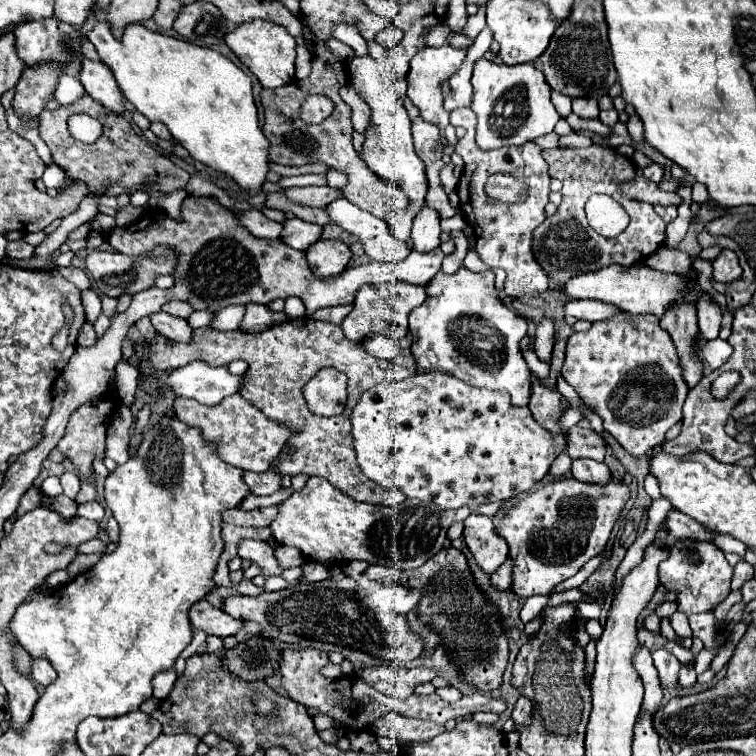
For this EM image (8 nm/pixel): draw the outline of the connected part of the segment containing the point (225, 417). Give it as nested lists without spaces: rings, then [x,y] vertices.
[[[238,394],[228,396],[226,400],[222,400],[222,404],[216,406],[202,406],[196,400],[176,398],[174,410],[184,424],[192,428],[200,428],[202,438],[206,438],[206,442],[210,442],[216,448],[218,456],[224,462],[234,464],[242,470],[266,472],[270,468],[270,462],[282,450],[282,446],[290,436],[290,430],[286,426],[268,420],[262,412],[258,412],[258,408],[248,404]]]

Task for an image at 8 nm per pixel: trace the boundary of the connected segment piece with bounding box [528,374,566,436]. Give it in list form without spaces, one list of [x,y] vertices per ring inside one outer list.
[[[532,374],[532,398],[528,406],[538,426],[546,428],[552,436],[560,436],[564,432],[558,422],[566,412],[566,408],[562,408],[562,400],[564,396],[558,392],[558,388],[544,386],[542,380],[536,374]]]

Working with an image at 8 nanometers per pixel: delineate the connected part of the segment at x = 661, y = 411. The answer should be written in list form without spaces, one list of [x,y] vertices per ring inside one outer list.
[[[618,312],[618,316],[610,320],[592,322],[586,334],[572,334],[566,342],[562,378],[580,394],[584,404],[594,408],[604,420],[604,430],[632,456],[644,456],[650,448],[664,442],[666,432],[682,420],[682,404],[690,390],[686,388],[686,380],[682,380],[682,368],[678,368],[674,342],[666,336],[666,330],[660,328],[658,316],[632,316],[630,312]]]

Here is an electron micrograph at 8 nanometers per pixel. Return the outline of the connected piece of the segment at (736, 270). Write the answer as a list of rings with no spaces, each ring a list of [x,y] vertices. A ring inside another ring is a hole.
[[[722,250],[720,256],[712,262],[714,266],[714,280],[732,284],[742,276],[742,268],[738,264],[738,256],[732,250]]]

